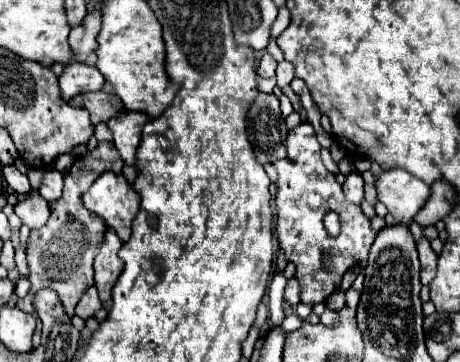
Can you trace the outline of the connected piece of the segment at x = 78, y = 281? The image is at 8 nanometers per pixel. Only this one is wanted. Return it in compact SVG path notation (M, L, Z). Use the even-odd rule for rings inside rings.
M99 142L93 152L87 152L85 156L77 158L71 170L65 174L65 188L63 196L55 202L51 202L51 218L43 228L31 230L29 242L27 242L27 264L29 264L29 280L31 290L25 298L17 300L17 306L29 314L35 316L33 310L33 298L37 290L51 288L59 294L63 308L69 316L73 316L75 304L79 302L81 294L89 286L93 286L93 258L103 242L105 236L105 222L97 216L85 210L81 196L91 188L91 184L103 174L103 172L115 172L121 174L123 160L119 158L115 146L111 142Z

